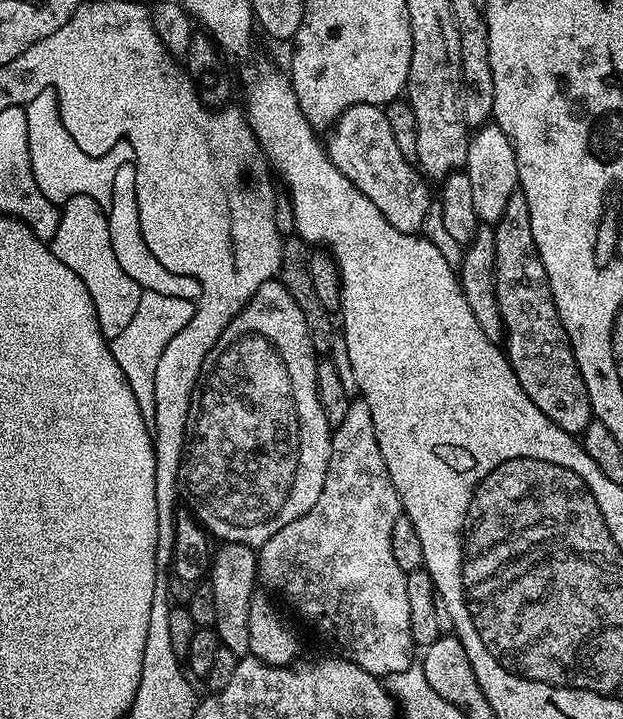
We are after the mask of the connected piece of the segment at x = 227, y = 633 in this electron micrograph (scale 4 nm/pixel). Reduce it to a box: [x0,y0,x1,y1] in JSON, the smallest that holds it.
[212,544,258,658]

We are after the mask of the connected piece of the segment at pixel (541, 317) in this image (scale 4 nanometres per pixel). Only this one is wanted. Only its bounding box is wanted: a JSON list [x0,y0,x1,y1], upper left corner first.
[494,190,594,433]

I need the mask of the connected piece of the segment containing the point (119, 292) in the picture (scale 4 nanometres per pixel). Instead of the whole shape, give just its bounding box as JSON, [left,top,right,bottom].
[68,199,146,347]

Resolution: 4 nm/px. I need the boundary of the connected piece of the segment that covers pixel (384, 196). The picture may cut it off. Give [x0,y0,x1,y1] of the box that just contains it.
[326,104,434,233]

